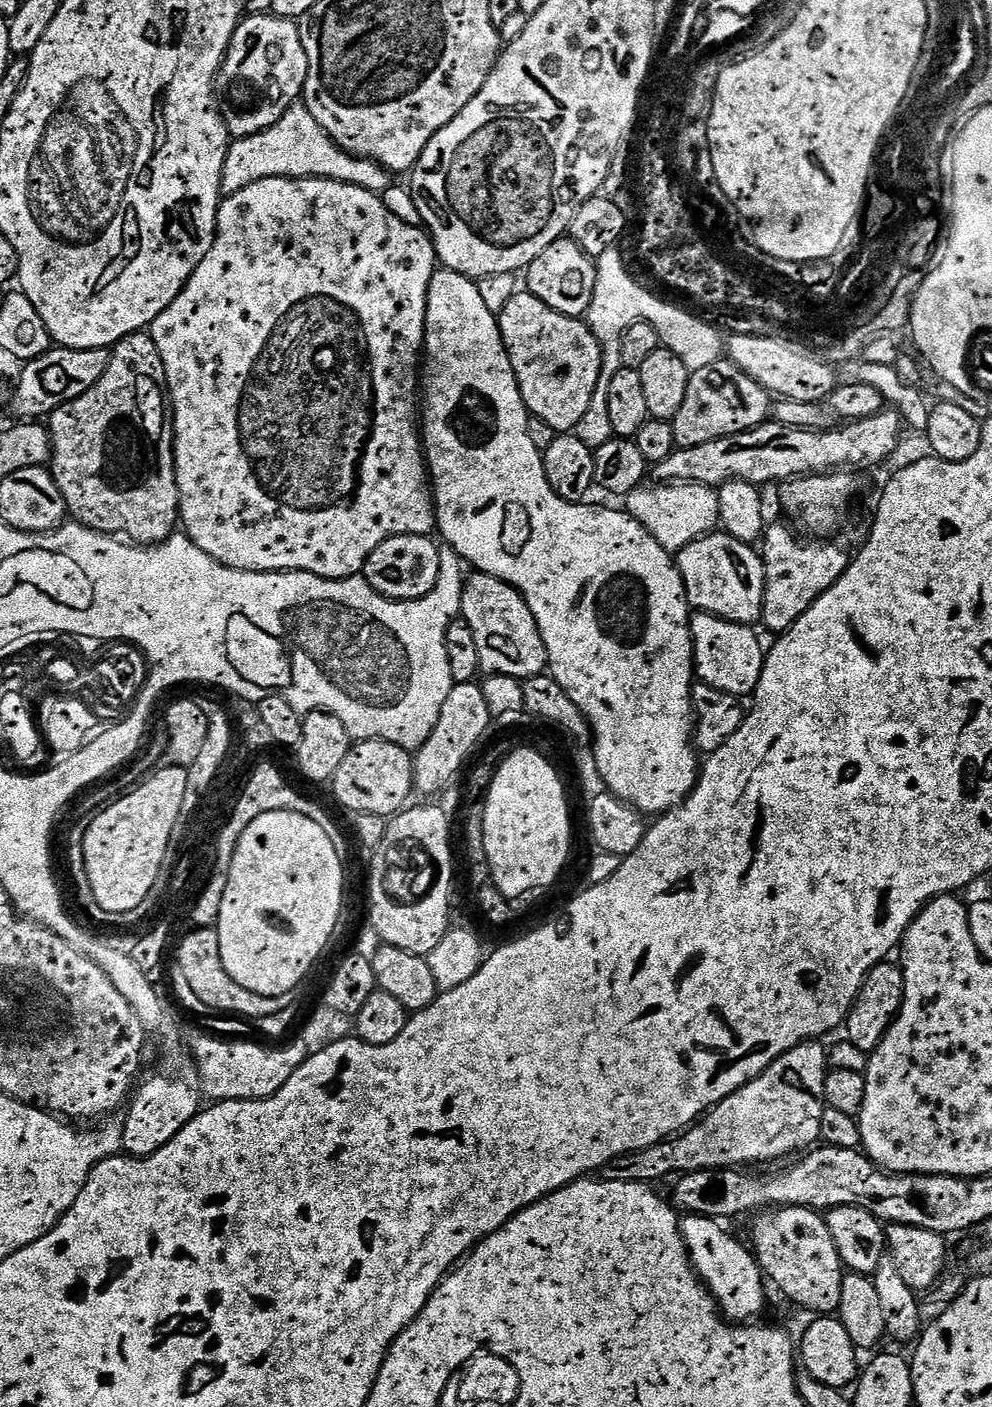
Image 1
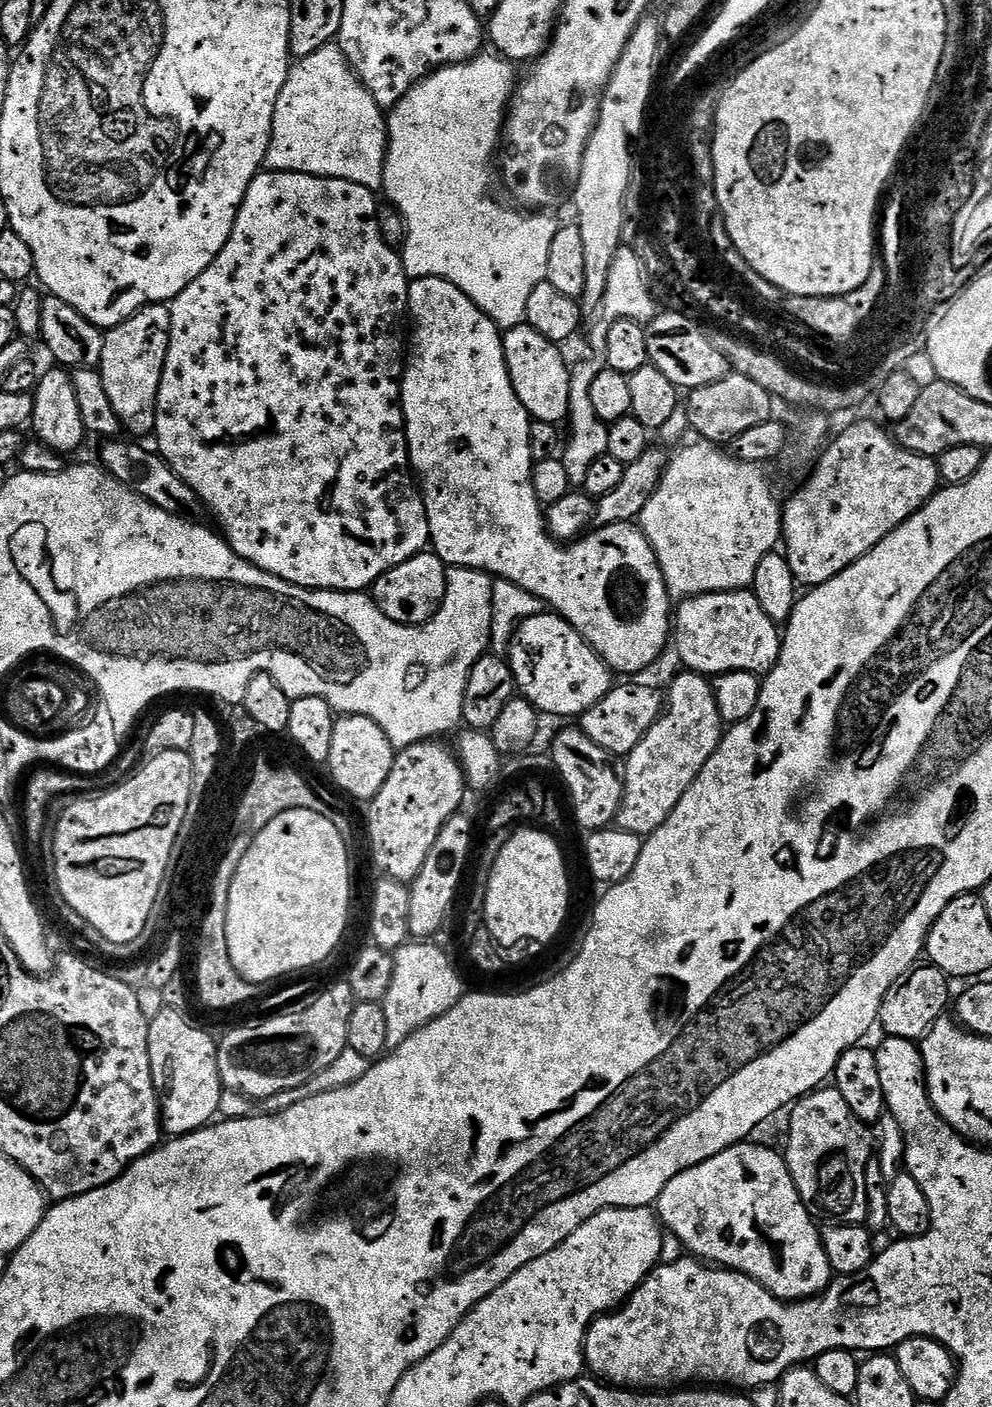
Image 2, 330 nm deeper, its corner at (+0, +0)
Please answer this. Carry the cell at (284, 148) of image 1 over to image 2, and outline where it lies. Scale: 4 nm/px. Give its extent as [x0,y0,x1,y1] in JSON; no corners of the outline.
[267,43,387,190]

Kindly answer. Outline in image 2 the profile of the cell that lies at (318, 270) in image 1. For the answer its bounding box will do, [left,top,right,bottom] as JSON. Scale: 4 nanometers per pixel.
[155,170,430,592]

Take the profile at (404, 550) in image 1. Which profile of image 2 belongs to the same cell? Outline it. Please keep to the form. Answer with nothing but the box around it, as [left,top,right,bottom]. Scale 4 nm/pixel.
[370,550,448,625]

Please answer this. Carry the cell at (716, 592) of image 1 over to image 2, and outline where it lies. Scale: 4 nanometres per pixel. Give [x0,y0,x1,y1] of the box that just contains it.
[674,590,781,678]

